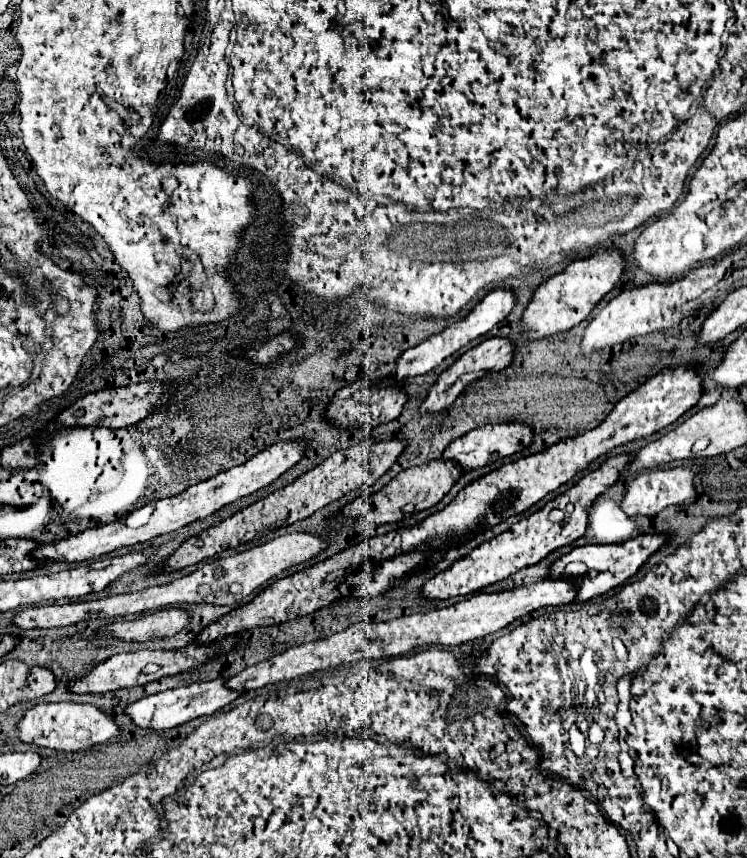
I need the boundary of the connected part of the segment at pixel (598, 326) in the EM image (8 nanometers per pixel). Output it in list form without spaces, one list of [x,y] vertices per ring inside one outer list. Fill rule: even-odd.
[[[629,287],[625,291],[621,291],[617,297],[613,297],[605,309],[599,311],[599,315],[587,325],[585,335],[581,339],[581,353],[589,355],[593,351],[599,351],[607,345],[617,345],[617,343],[625,343],[631,337],[637,335],[647,335],[653,331],[659,331],[667,325],[663,325],[663,321],[655,321],[655,305],[653,305],[653,297],[649,301],[649,295],[645,295],[645,287]],[[645,299],[645,301],[643,301]],[[631,307],[631,309],[629,309]],[[647,313],[647,315],[645,315]]]

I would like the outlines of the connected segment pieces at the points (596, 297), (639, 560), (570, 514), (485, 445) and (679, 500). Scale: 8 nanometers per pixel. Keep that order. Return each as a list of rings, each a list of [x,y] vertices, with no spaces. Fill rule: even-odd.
[[[617,249],[599,251],[587,259],[573,261],[565,271],[549,277],[535,289],[527,309],[523,311],[519,319],[519,329],[521,329],[519,335],[527,341],[537,341],[537,339],[545,339],[545,337],[551,337],[555,333],[575,327],[593,311],[593,307],[613,287],[619,285],[621,273],[623,273],[623,259]]]
[[[641,535],[641,537],[629,539],[629,541],[619,543],[619,545],[583,545],[583,547],[575,547],[575,549],[561,555],[559,559],[555,559],[549,565],[549,577],[559,579],[561,573],[565,571],[565,565],[571,563],[571,561],[585,563],[587,571],[583,575],[583,585],[577,587],[577,595],[575,595],[575,601],[573,601],[573,603],[583,603],[583,601],[587,601],[591,597],[607,593],[609,589],[621,585],[627,577],[635,575],[637,569],[649,559],[649,555],[655,553],[665,543],[665,539],[667,539],[665,535]]]
[[[619,455],[619,457],[607,459],[597,471],[589,473],[587,477],[583,477],[577,485],[573,485],[571,489],[567,489],[557,499],[549,501],[543,509],[535,511],[527,519],[517,521],[515,529],[503,531],[503,533],[495,535],[493,539],[477,545],[475,549],[471,549],[471,553],[467,557],[461,557],[461,559],[453,561],[445,571],[439,571],[437,575],[433,575],[421,587],[419,595],[423,599],[449,599],[449,597],[465,597],[465,595],[477,593],[479,589],[483,589],[487,585],[493,585],[493,583],[497,583],[501,579],[507,579],[509,575],[517,573],[519,569],[529,567],[529,565],[541,561],[553,549],[559,549],[563,545],[573,543],[585,531],[587,509],[593,503],[593,499],[597,495],[601,495],[607,487],[611,487],[619,479],[619,473],[623,471],[623,467],[629,463],[631,457],[633,455]],[[551,509],[561,509],[563,511],[563,521],[551,521],[549,519],[549,511]]]
[[[503,423],[503,425],[485,425],[485,427],[479,427],[479,429],[473,429],[469,431],[467,435],[451,441],[447,445],[447,449],[443,451],[441,459],[443,461],[453,461],[453,463],[459,463],[459,467],[463,471],[471,471],[471,469],[479,469],[495,459],[501,459],[501,457],[509,457],[513,453],[519,453],[523,451],[529,443],[531,443],[531,437],[533,437],[533,431],[531,427],[527,425],[519,425],[519,423]]]
[[[691,467],[673,469],[653,469],[649,473],[639,473],[627,487],[627,495],[621,501],[623,511],[633,517],[644,515],[653,517],[668,506],[679,505],[697,496],[695,490],[695,471]]]

